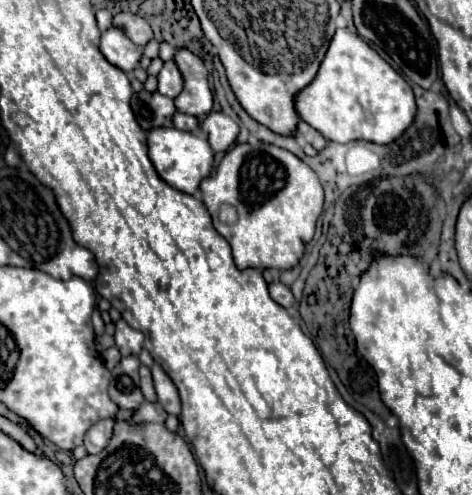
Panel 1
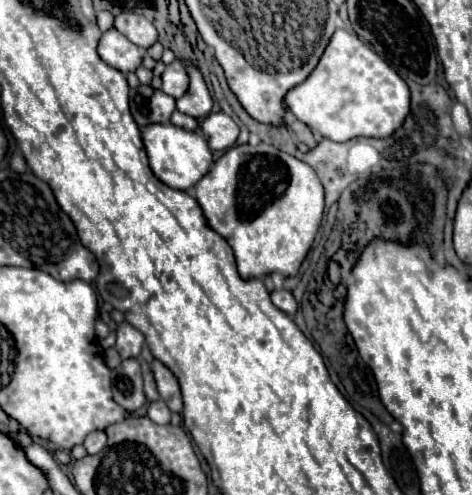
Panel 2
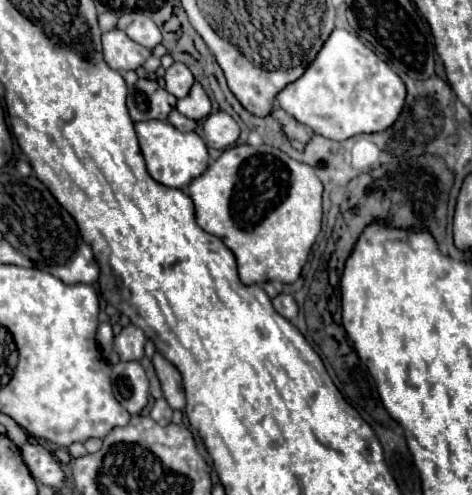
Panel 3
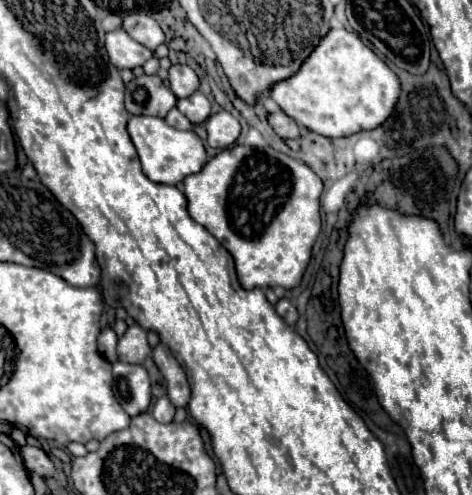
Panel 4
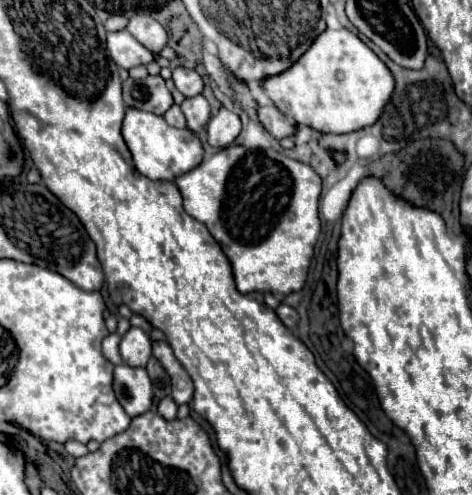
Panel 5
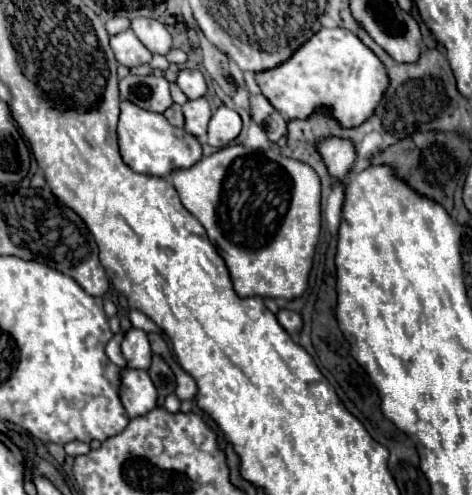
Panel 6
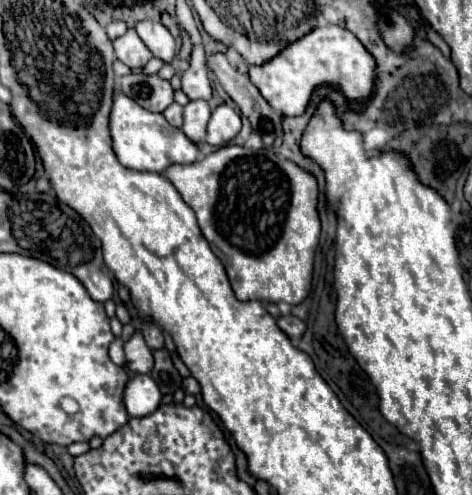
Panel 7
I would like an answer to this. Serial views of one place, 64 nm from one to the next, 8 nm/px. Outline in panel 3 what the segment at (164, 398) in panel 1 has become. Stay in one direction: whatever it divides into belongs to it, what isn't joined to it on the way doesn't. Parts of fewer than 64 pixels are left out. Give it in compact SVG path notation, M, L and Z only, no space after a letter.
M154 354L152 358L152 364L154 364L154 370L158 374L158 380L160 380L160 386L162 386L162 394L168 402L168 406L172 410L184 410L184 388L182 388L182 378L180 378L180 372L162 356L162 354Z

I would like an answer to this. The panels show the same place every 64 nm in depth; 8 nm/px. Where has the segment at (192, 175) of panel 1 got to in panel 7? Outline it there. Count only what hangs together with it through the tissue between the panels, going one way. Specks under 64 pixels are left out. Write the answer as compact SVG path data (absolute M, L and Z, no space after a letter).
M116 92L112 116L110 116L110 134L114 152L126 168L138 172L156 172L162 174L172 164L192 164L198 158L198 146L180 130L166 122L162 114L148 112L140 108L132 98Z

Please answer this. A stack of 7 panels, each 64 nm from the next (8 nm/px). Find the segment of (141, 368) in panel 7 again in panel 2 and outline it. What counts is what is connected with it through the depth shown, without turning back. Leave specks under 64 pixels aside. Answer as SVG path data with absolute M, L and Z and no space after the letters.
M122 322L116 330L116 350L120 352L122 358L136 358L142 350L144 336L140 330L132 328L128 322Z

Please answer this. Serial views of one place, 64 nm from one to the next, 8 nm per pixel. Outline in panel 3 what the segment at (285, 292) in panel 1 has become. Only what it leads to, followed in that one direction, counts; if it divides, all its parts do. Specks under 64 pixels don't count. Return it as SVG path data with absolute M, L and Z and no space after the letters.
M278 294L274 300L272 300L274 308L288 320L294 320L298 316L298 306L294 302L294 298L290 294Z

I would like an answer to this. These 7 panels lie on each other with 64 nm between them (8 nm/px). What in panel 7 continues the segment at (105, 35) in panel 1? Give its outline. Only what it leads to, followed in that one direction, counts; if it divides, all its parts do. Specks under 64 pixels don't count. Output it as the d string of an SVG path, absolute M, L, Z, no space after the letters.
M128 28L128 32L120 38L116 38L112 44L114 44L116 58L130 68L142 68L152 58L152 52L138 38L134 28Z

